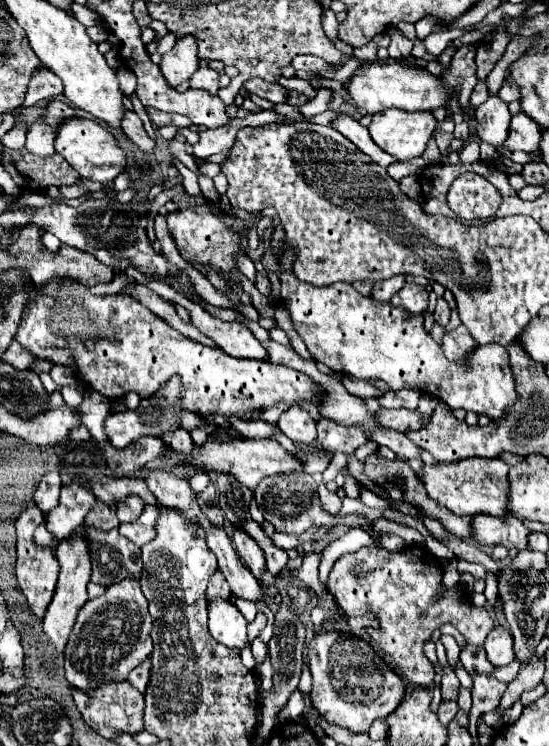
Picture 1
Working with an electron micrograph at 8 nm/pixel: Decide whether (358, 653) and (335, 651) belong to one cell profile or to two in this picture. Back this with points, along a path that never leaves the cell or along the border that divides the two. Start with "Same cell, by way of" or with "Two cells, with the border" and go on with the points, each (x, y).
Same cell, by way of (347, 655)

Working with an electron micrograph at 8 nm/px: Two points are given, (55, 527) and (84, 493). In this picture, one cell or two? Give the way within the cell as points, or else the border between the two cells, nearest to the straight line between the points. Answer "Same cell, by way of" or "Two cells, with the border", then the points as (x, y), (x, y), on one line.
Same cell, by way of (80, 513)

